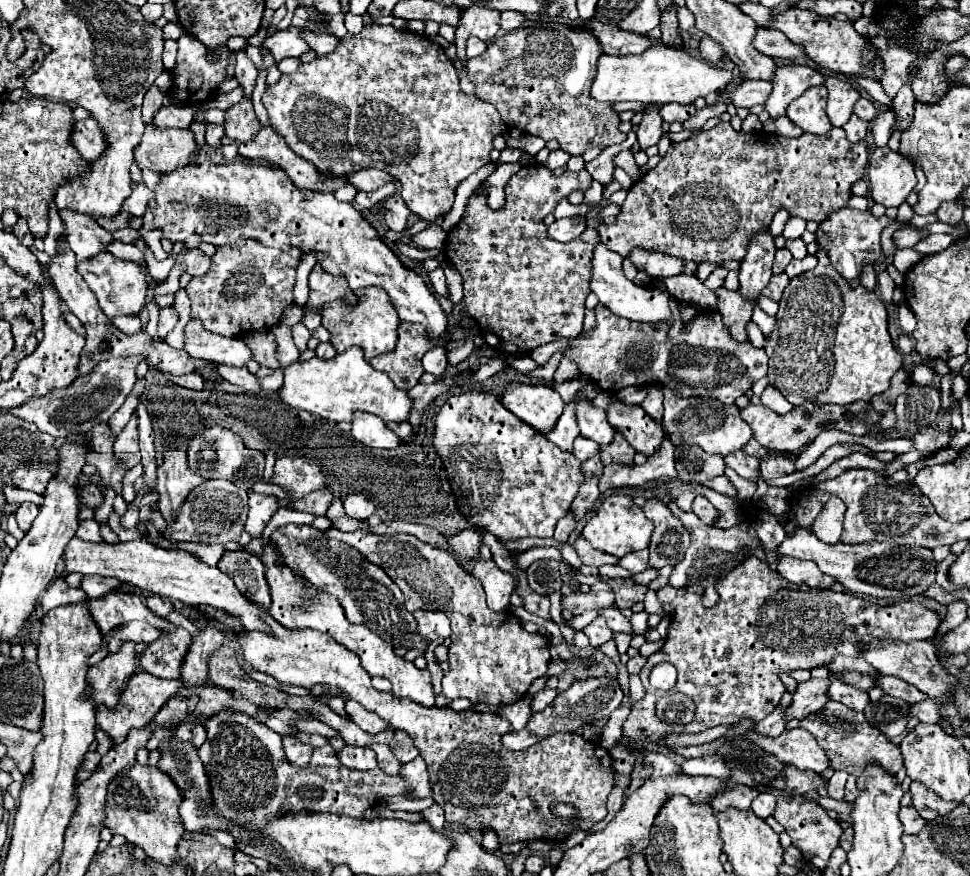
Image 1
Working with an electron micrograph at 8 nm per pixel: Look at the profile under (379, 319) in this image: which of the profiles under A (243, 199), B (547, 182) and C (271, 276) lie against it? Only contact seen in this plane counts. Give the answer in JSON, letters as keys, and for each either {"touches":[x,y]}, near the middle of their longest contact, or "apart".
{"A":{"touches":[387,296]},"B":{"touches":[390,350]},"C":"apart"}

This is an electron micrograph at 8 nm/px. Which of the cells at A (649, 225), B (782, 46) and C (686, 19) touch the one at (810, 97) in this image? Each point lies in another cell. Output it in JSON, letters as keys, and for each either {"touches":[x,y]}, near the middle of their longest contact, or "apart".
{"A":{"touches":[818,134]},"B":"apart","C":"apart"}

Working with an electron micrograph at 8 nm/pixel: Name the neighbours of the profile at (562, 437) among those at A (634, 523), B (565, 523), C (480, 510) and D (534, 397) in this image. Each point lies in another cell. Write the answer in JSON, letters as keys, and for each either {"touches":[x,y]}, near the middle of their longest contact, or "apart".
{"A":"apart","B":"apart","C":{"touches":[557,445]},"D":{"touches":[557,421]}}

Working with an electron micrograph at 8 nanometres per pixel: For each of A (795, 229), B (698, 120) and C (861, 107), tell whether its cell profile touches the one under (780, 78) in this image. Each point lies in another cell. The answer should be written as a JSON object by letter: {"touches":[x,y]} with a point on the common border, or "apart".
{"A":"apart","B":{"touches":[770,93]},"C":"apart"}

